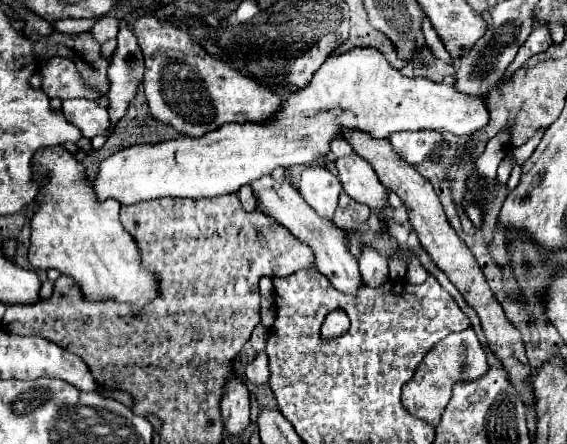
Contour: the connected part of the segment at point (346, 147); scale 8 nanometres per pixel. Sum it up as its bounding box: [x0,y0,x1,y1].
[330,138,353,158]

